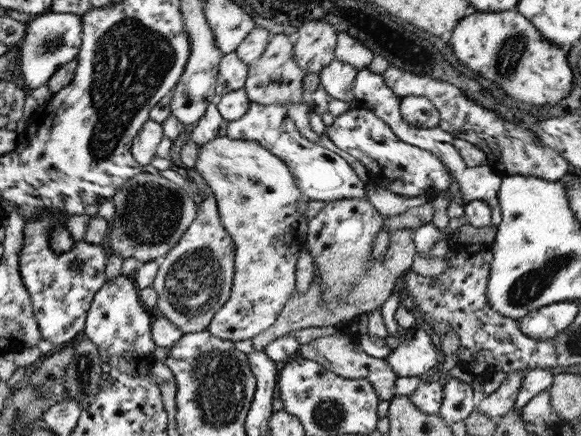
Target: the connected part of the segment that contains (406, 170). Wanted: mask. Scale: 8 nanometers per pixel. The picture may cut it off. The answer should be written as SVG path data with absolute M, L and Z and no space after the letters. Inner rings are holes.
M350 108L335 116L332 124L325 127L330 142L354 156L372 174L384 190L400 196L432 196L454 186L451 174L437 156L421 148L402 142L390 127L372 112L363 108Z

